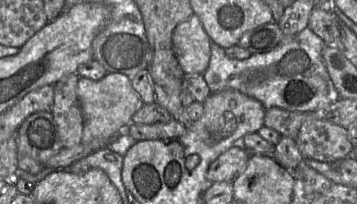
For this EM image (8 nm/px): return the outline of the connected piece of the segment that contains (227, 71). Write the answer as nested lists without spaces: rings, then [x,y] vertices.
[[[309,27],[294,35],[284,35],[271,51],[252,54],[245,59],[229,58],[225,53],[225,48],[212,42],[209,64],[202,75],[211,93],[234,89],[260,101],[265,109],[279,107],[288,111],[313,112],[340,99],[322,58],[322,50],[325,45],[324,41]]]

